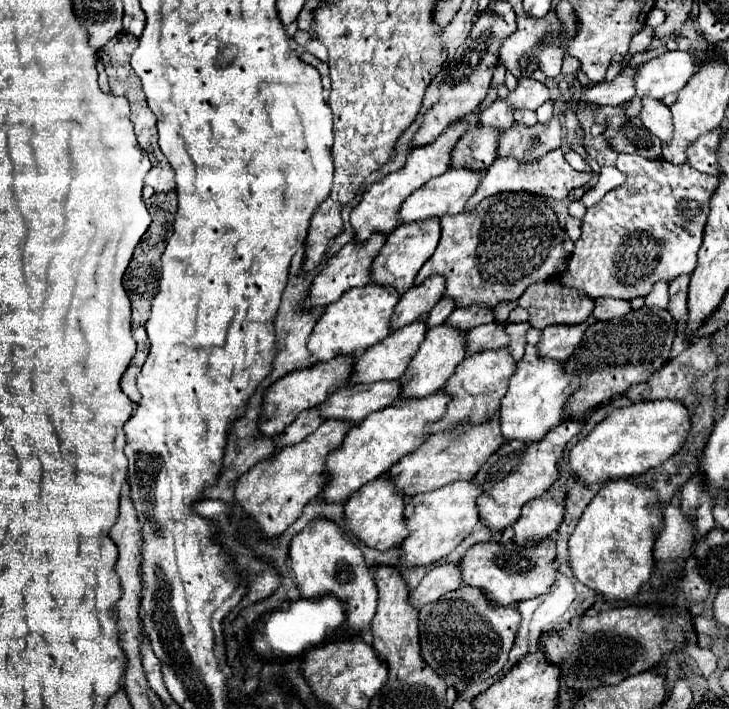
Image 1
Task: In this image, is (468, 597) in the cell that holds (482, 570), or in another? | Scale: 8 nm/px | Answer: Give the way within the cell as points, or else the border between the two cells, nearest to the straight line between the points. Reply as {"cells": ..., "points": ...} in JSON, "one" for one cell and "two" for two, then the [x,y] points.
{"cells":"two","points":[[464,585],[469,585],[475,587],[476,589],[482,590],[486,594],[486,597],[497,606],[501,607],[516,605]]}

